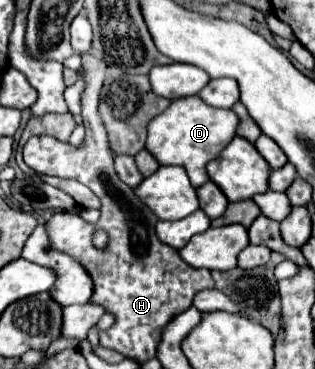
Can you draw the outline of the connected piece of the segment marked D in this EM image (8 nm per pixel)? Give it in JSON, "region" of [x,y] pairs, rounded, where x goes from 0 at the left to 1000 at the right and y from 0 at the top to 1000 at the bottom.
{"region":[[[635,260],[565,266],[540,282],[540,293],[527,293],[527,304],[502,309],[476,331],[463,401],[508,444],[584,450],[603,493],[616,499],[616,509],[629,509],[660,493],[654,444],[724,396],[724,385],[749,369],[749,347],[756,314],[737,298],[667,293],[648,271],[635,271]]]}

